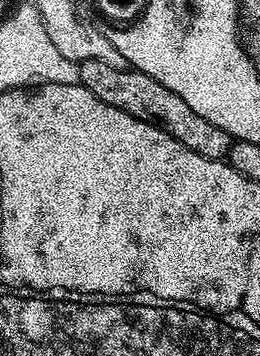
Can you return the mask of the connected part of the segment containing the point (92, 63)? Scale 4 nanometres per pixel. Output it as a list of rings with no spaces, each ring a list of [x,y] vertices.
[[[97,58],[80,60],[78,83],[85,86],[85,90],[89,90],[89,94],[101,98],[101,102],[105,102],[109,106],[117,106],[117,110],[125,110],[125,114],[133,114],[133,118],[141,118],[141,122],[149,122],[153,126],[165,130],[165,134],[177,138],[177,142],[181,142],[181,146],[189,146],[189,150],[201,154],[201,158],[222,160],[231,149],[233,137],[225,130],[221,130],[221,126],[213,126],[213,122],[201,118],[201,114],[195,113],[182,98],[177,98],[177,94],[173,94],[173,90],[165,90],[165,86],[161,86],[161,82],[157,82],[157,78],[149,78],[149,74],[138,72],[136,68],[128,66],[125,70],[117,70],[117,66],[108,66],[106,62],[97,62]]]

